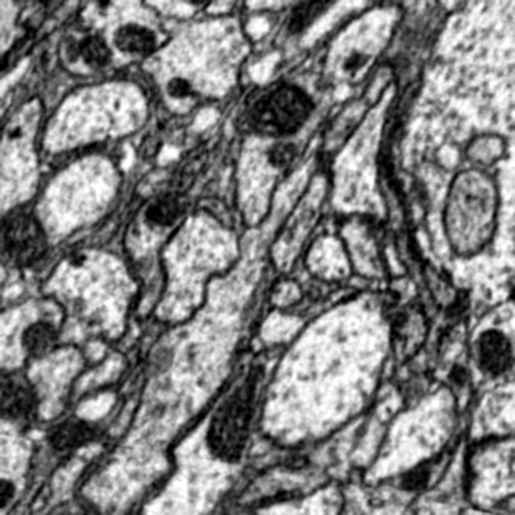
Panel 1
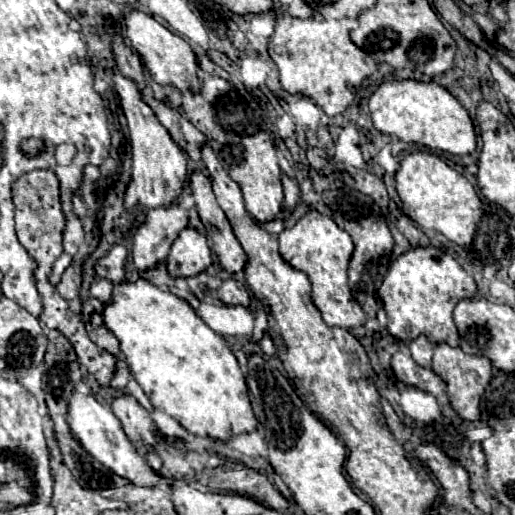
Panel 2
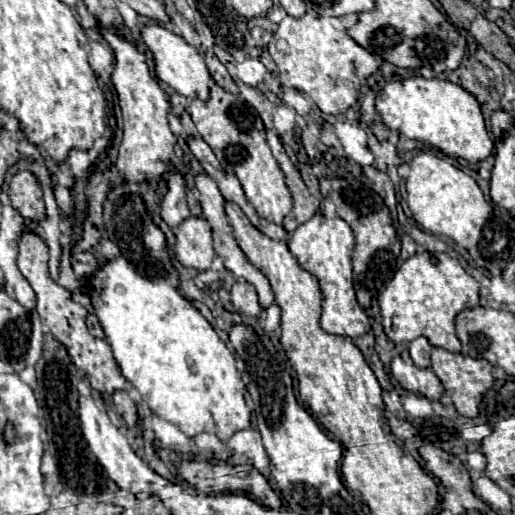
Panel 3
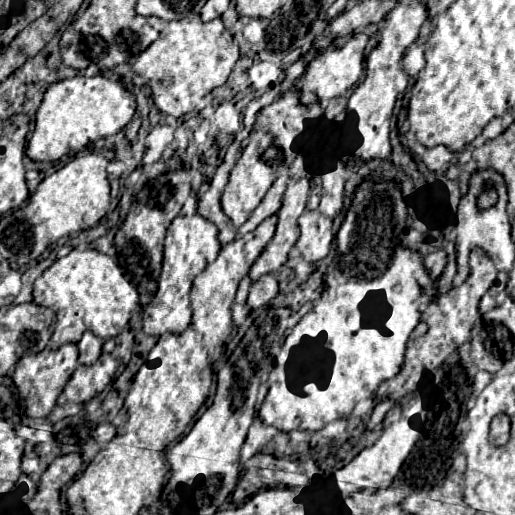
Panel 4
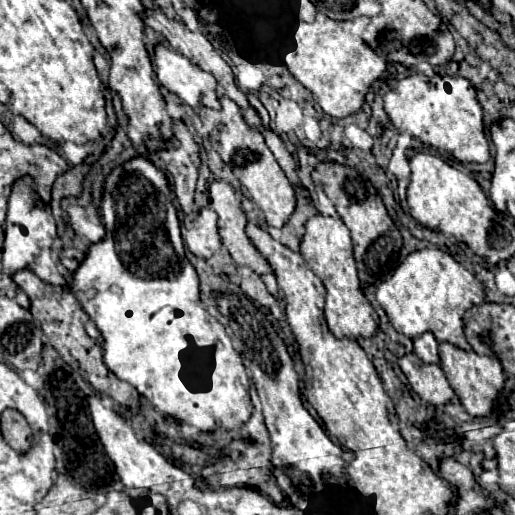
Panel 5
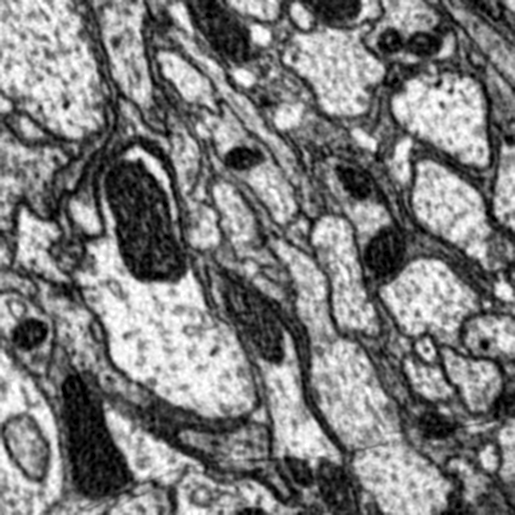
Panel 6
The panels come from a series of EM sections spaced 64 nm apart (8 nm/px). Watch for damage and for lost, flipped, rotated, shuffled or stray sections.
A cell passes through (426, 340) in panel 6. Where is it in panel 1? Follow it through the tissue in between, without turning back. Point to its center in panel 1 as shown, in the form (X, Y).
(94, 349)

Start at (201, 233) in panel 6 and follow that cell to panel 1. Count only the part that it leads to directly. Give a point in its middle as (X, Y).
(327, 259)

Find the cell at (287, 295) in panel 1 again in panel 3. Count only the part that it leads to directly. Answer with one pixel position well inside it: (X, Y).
(244, 298)

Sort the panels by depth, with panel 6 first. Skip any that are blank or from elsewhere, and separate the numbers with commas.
6, 5, 4, 3, 2, 1

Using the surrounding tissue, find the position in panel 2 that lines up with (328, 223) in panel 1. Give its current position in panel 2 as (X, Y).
(186, 223)

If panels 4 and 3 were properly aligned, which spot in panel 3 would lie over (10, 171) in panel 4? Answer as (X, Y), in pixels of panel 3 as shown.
(510, 173)

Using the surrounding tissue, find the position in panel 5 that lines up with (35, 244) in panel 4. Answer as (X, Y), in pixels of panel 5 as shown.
(479, 244)

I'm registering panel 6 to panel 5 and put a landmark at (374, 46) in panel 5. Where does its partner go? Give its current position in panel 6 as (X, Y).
(374, 50)

